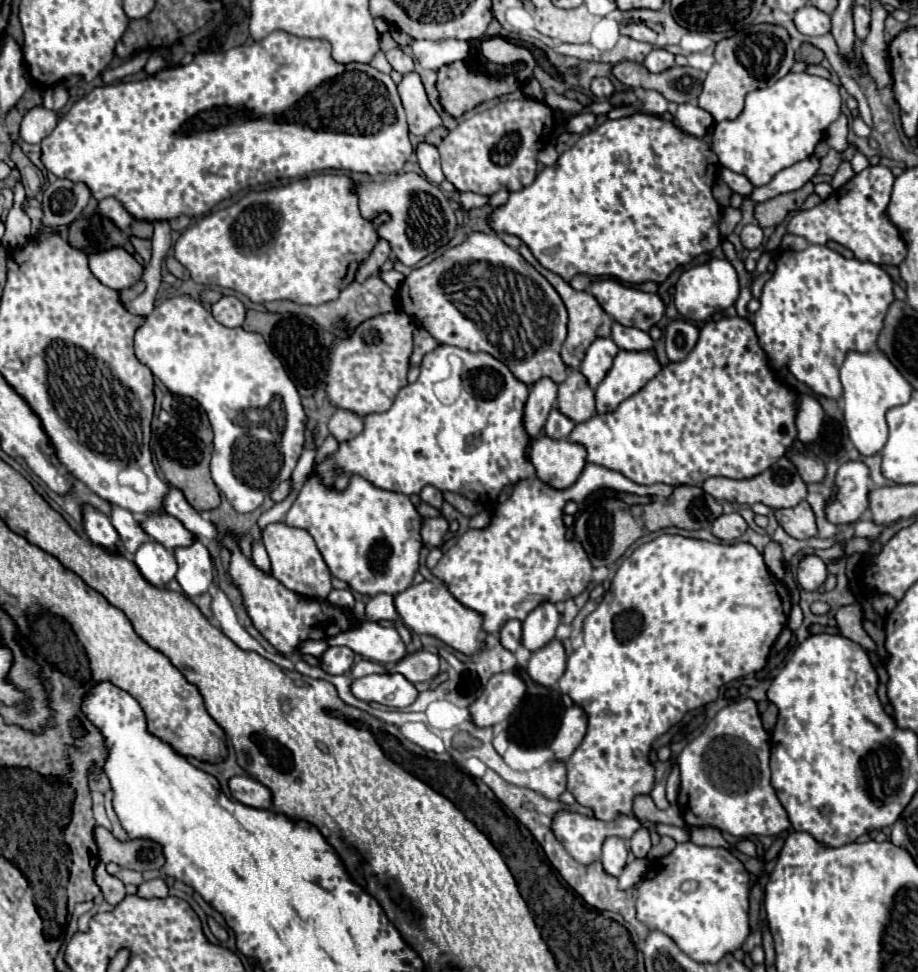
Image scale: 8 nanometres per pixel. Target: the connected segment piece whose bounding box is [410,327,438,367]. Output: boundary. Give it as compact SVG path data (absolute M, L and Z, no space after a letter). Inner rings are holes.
M416 327L414 329L414 351L410 355L410 367L418 367L424 359L426 353L430 353L438 343L422 329L422 327Z

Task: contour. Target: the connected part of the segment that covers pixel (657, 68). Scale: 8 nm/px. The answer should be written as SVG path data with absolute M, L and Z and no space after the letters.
M652 49L652 53L642 63L650 73L662 73L674 65L674 55L666 49Z

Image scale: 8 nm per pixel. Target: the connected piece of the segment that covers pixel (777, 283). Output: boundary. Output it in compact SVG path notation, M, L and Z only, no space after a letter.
M808 245L804 251L780 253L780 257L776 259L774 277L764 285L760 309L752 317L752 325L772 369L786 365L790 373L800 383L806 383L816 395L838 399L842 397L842 385L838 379L842 361L850 351L870 353L876 349L876 339L882 331L882 321L892 301L892 279L882 267L856 259L844 259L824 245Z

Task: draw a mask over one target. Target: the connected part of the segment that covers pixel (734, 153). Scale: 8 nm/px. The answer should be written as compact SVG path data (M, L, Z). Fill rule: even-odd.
M788 73L772 87L746 95L746 107L734 121L720 121L712 129L712 151L718 155L722 167L742 173L754 187L768 185L776 173L812 155L818 141L824 139L826 129L840 115L840 87L830 79L814 77L808 73Z

